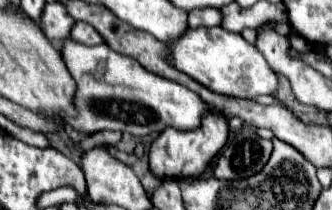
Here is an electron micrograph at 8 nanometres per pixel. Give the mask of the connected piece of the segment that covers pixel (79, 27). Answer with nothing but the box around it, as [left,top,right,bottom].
[71,22,103,46]

